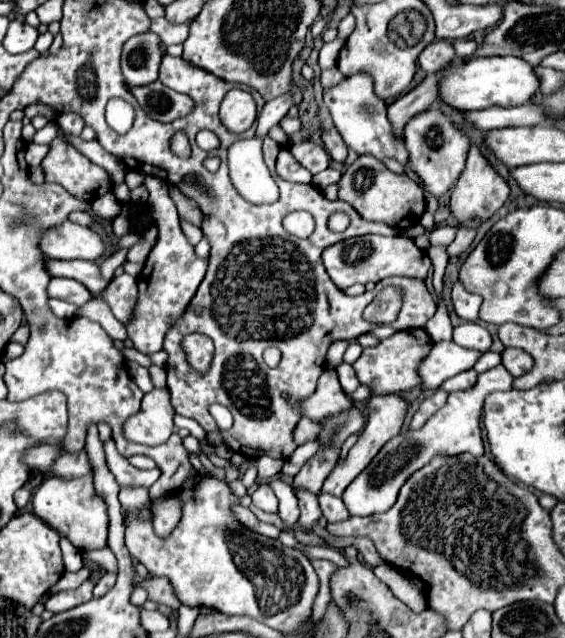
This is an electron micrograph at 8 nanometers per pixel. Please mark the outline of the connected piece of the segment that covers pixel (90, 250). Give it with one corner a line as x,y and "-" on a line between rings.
64,221
56,229
48,229
42,233
40,251
52,259
96,261
104,253
104,243
88,227

